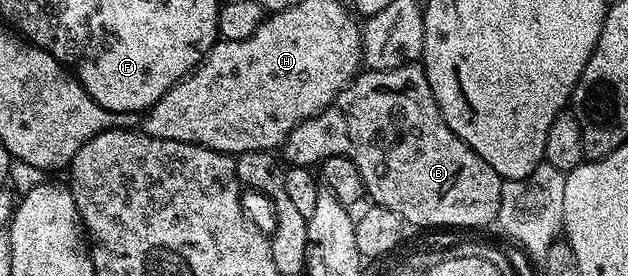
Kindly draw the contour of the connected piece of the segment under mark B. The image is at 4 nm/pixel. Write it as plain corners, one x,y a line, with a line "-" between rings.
420,62
381,72
361,71
336,95
329,108
290,130
282,145
283,152
283,159
298,168
319,165
331,156
350,158
358,166
358,174
362,174
367,199
377,208
394,210
408,226
440,228
445,224
448,228
480,228
493,223
500,209
502,177
450,130

